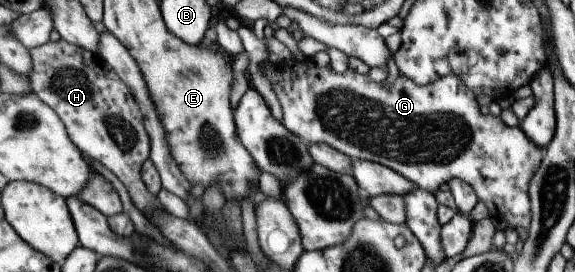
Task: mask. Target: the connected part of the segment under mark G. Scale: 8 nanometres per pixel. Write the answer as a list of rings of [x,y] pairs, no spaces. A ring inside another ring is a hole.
[[[309,59],[301,66],[286,62],[277,65],[276,67],[272,65],[267,70],[262,70],[260,67],[259,69],[268,79],[274,93],[276,94],[282,112],[282,125],[286,130],[293,133],[296,137],[299,137],[308,145],[325,143],[336,149],[336,151],[350,156],[352,159],[366,160],[385,165],[396,173],[399,173],[402,177],[409,179],[416,188],[420,188],[421,190],[430,193],[431,191],[438,190],[438,187],[440,187],[442,183],[447,183],[450,178],[461,179],[474,189],[477,198],[487,207],[487,211],[494,221],[502,220],[506,223],[506,227],[512,227],[513,229],[515,229],[515,227],[524,227],[524,229],[528,229],[529,221],[531,220],[529,195],[527,192],[528,182],[542,159],[544,148],[535,146],[530,142],[526,135],[524,135],[520,126],[506,126],[506,124],[500,120],[500,116],[494,117],[491,114],[480,114],[480,111],[478,110],[479,105],[476,104],[475,95],[470,90],[466,89],[466,86],[457,78],[457,76],[444,76],[437,79],[435,82],[419,86],[411,79],[408,79],[406,76],[402,76],[399,73],[390,89],[387,90],[382,86],[384,81],[379,84],[374,83],[368,78],[367,74],[357,74],[350,68],[343,73],[335,73],[331,70],[330,65],[319,67],[318,65],[313,64]]]

